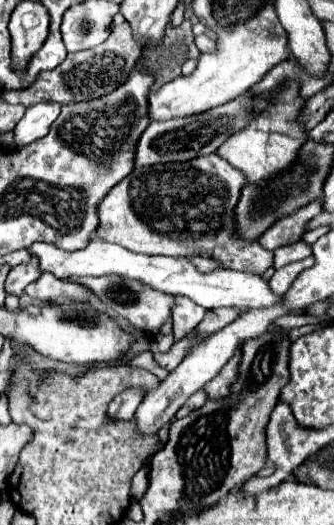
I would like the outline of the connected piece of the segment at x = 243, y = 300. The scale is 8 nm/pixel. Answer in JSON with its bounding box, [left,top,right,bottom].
[27,237,281,309]

